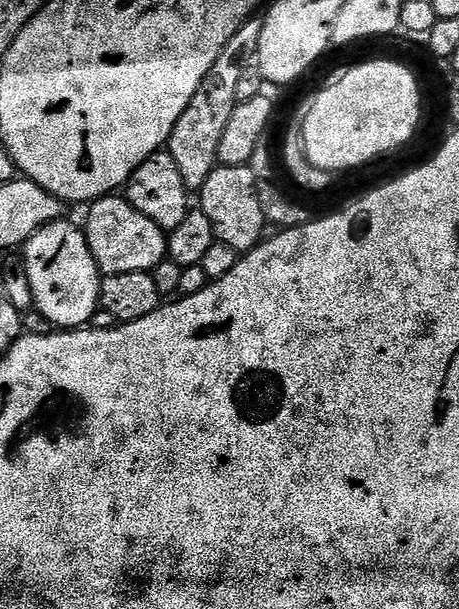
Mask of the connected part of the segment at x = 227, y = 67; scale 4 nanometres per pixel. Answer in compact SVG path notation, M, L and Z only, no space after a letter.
M261 18L247 19L246 24L232 37L232 41L224 45L224 53L216 57L216 65L212 65L200 89L196 89L196 97L188 101L188 109L180 113L180 121L176 121L176 129L172 129L168 150L170 156L176 161L176 165L180 165L184 185L191 193L201 192L204 181L208 181L215 167L219 166L220 137L224 137L228 120L232 117L235 107L238 106L236 88L240 86L240 77L244 69L255 62L261 32Z

